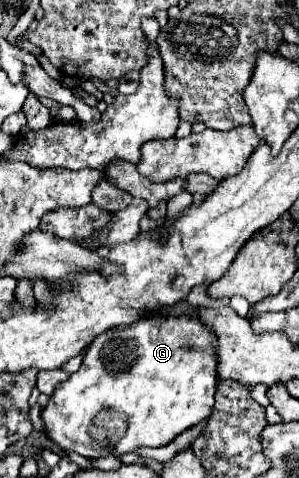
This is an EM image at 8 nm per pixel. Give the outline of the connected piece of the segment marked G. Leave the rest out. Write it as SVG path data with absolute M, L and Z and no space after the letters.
M179 316L179 318L139 318L135 320L133 324L127 324L127 326L117 326L117 328L111 328L107 330L105 334L99 334L89 346L87 346L87 352L83 356L83 364L81 368L71 374L69 380L61 382L57 386L57 390L53 392L49 404L41 410L41 418L43 418L43 424L45 424L45 434L51 442L55 442L61 450L69 450L69 452L77 452L81 456L87 456L87 458L101 458L101 456L107 456L107 454L113 454L113 456L123 456L127 452L135 452L137 448L143 448L143 446L149 446L149 448L159 448L159 446L167 446L171 440L175 440L181 432L185 432L187 428L195 426L197 422L201 422L203 418L209 418L211 416L211 410L213 410L213 404L215 404L215 392L217 392L217 352L215 352L215 336L197 320L197 318L187 318L187 316Z

